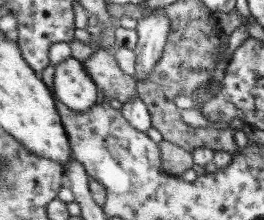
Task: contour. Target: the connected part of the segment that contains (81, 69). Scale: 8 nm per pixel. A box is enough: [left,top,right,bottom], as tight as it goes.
[53,57,100,112]

